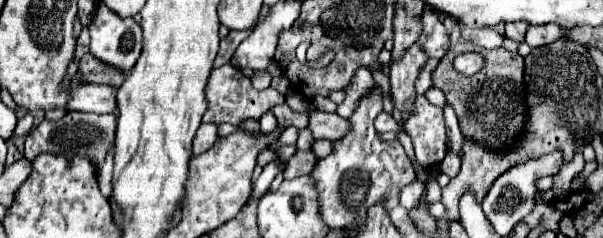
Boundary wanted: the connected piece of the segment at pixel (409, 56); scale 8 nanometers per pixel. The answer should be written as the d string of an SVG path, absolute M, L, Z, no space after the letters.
M414 44L398 64L390 66L390 94L396 102L396 108L402 112L402 122L398 124L400 130L404 130L404 122L410 116L410 110L414 110L414 82L418 80L418 74L428 58L430 56L422 50L422 46Z

